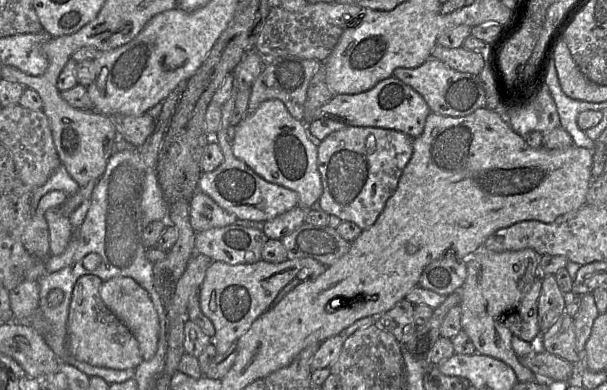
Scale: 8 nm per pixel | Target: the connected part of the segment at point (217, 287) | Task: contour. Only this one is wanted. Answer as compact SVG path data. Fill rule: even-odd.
M311 258L287 259L280 263L271 263L264 260L251 264L230 265L223 261L215 261L209 266L206 277L199 290L200 307L215 327L213 343L217 354L225 353L230 346L237 342L251 327L253 322L269 309L279 292L289 284L298 272L307 268L316 268L321 263Z

